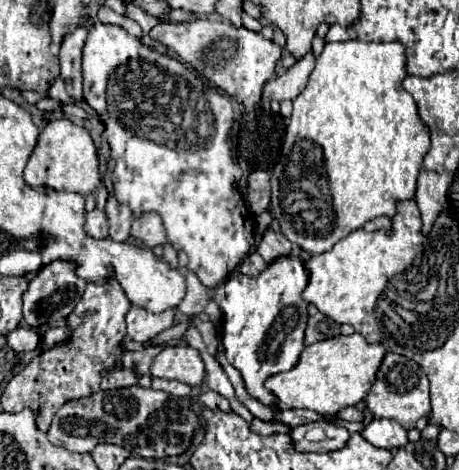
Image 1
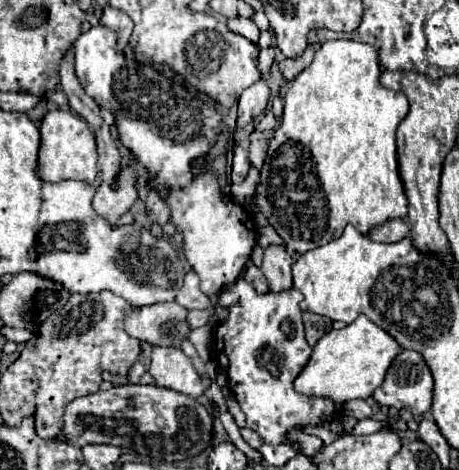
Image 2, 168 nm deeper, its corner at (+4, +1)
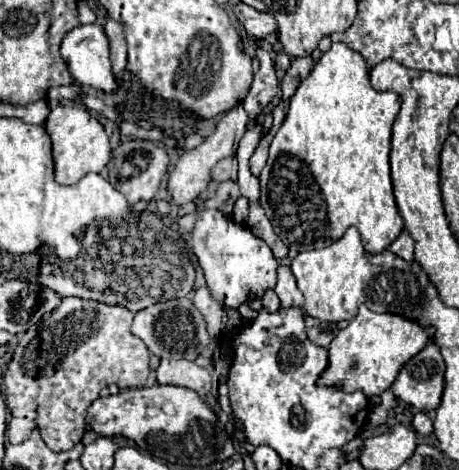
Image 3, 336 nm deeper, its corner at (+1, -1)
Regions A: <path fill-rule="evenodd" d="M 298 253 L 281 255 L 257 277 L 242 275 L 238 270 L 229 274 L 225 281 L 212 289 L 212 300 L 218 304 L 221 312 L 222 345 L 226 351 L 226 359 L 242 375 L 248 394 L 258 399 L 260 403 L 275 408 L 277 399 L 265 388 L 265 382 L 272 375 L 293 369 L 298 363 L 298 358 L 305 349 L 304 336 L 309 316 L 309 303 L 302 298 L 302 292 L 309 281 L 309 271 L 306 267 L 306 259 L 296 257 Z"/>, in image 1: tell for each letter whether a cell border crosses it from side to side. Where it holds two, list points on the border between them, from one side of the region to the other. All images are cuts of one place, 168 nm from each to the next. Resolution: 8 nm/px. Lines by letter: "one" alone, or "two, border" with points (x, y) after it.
A: one

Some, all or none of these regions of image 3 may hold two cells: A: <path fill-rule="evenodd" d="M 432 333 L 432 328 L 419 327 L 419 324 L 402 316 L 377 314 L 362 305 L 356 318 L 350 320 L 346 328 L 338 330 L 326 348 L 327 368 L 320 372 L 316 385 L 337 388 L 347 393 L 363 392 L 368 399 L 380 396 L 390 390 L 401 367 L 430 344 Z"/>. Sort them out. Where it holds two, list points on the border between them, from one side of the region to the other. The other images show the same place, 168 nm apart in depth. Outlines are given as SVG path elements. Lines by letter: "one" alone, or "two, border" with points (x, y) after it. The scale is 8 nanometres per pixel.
A: one

